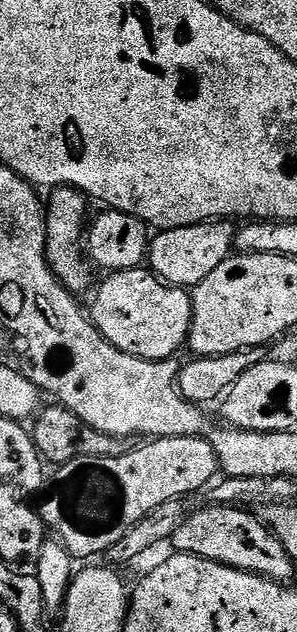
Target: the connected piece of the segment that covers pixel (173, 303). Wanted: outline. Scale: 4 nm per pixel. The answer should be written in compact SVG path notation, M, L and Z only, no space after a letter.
M145 266L110 272L104 278L92 293L91 319L107 343L144 360L168 360L186 347L193 321L193 297L186 289L165 283Z

